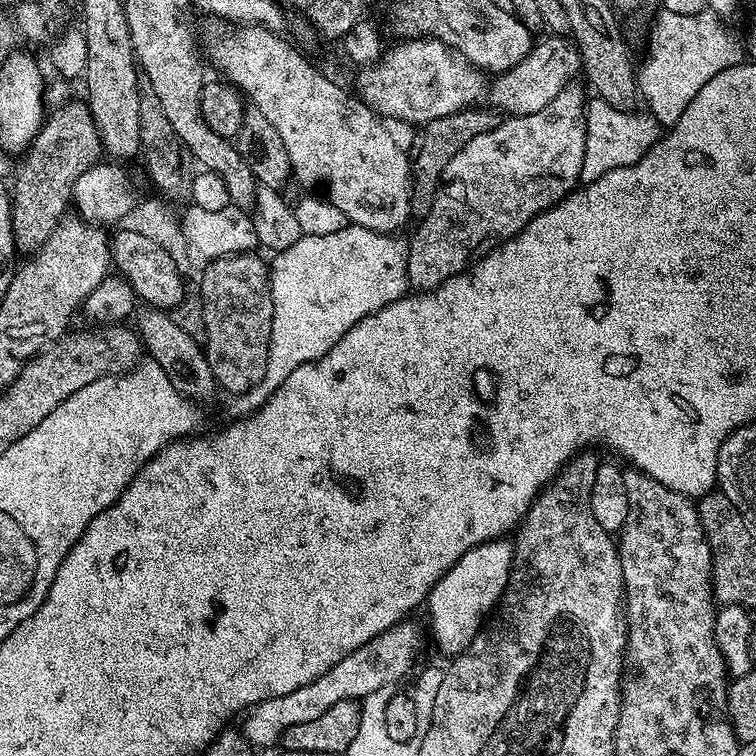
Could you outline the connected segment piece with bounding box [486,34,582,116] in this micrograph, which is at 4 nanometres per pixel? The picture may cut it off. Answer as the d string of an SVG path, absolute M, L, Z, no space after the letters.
M552 34L549 37L549 40L544 40L541 44L539 41L532 52L526 54L522 62L518 62L518 66L514 66L508 72L499 73L493 79L496 80L493 84L491 81L486 100L493 104L489 104L493 109L508 116L534 114L550 106L550 102L554 102L554 98L558 98L560 91L575 77L572 75L581 71L581 58L577 49L563 35Z

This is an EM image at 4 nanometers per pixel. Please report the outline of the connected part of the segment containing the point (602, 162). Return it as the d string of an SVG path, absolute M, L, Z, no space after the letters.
M591 97L585 105L587 118L586 150L583 154L581 181L588 183L622 166L633 165L657 143L664 128L652 113L644 110L615 109L600 97Z

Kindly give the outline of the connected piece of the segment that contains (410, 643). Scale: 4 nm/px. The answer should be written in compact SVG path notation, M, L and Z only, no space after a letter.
M401 622L394 625L390 630L378 634L378 638L370 638L366 646L358 646L354 654L346 654L338 666L330 666L322 678L314 678L314 682L306 682L306 686L298 686L298 690L293 690L290 694L281 694L279 698L266 698L266 702L253 704L250 711L243 717L244 725L242 731L253 749L268 748L271 744L279 745L283 738L283 732L290 729L290 726L301 725L302 722L313 721L314 718L321 717L330 706L336 702L346 702L354 700L363 701L365 696L374 694L378 690L395 685L395 680L400 680L412 668L412 663L416 660L416 655L420 652L420 628L413 622Z

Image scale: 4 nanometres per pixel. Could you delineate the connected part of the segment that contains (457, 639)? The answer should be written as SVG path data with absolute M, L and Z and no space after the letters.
M501 538L466 550L466 554L462 554L462 558L458 558L446 574L442 574L426 601L432 640L442 655L455 658L466 650L466 646L470 646L504 596L510 573L512 544Z

